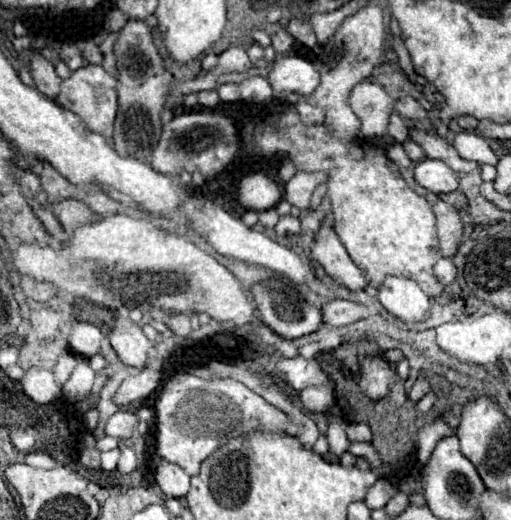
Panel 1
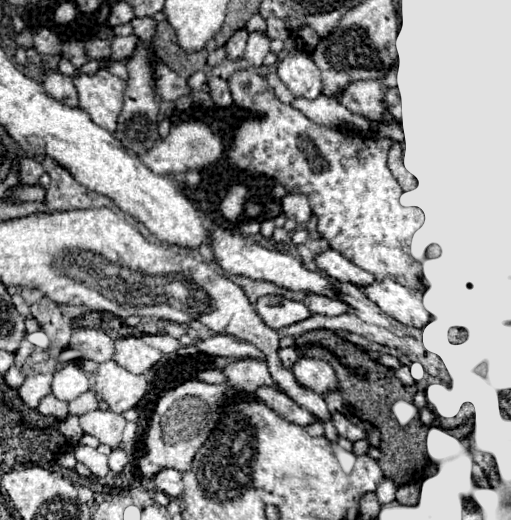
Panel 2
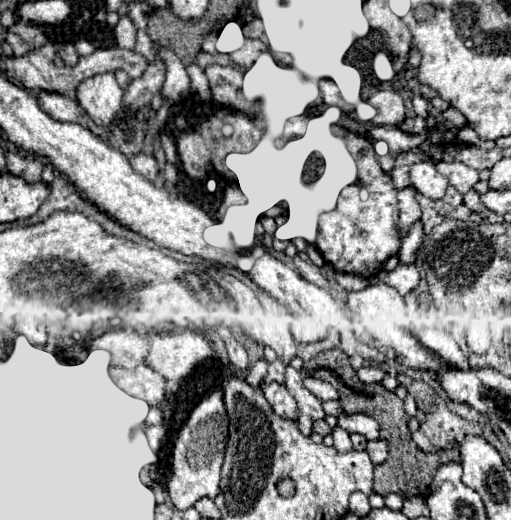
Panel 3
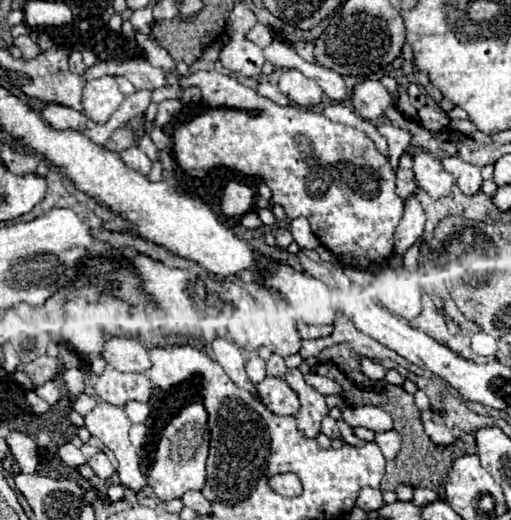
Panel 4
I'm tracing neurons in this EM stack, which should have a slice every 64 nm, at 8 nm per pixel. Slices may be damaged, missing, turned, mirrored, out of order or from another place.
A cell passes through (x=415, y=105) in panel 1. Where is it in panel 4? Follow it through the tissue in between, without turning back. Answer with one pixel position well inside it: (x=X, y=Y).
(x=369, y=98)

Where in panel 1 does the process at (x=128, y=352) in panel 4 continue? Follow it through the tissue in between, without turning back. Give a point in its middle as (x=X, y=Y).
(x=84, y=339)

